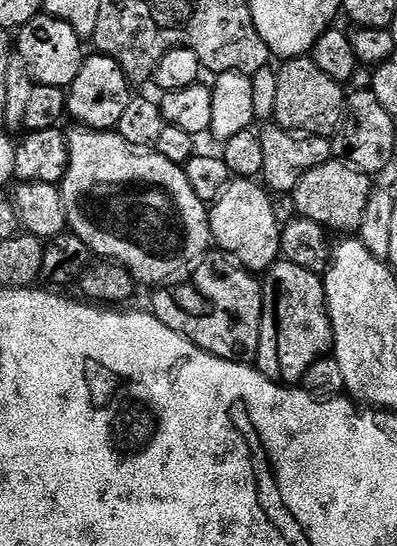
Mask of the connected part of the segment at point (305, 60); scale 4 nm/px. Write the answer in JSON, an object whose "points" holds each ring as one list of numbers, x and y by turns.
{"points":[[308,56,286,60,277,73,279,92,275,94,273,117,282,129,298,135,332,138,342,128,343,114,347,109,347,93,342,82,323,75]]}

